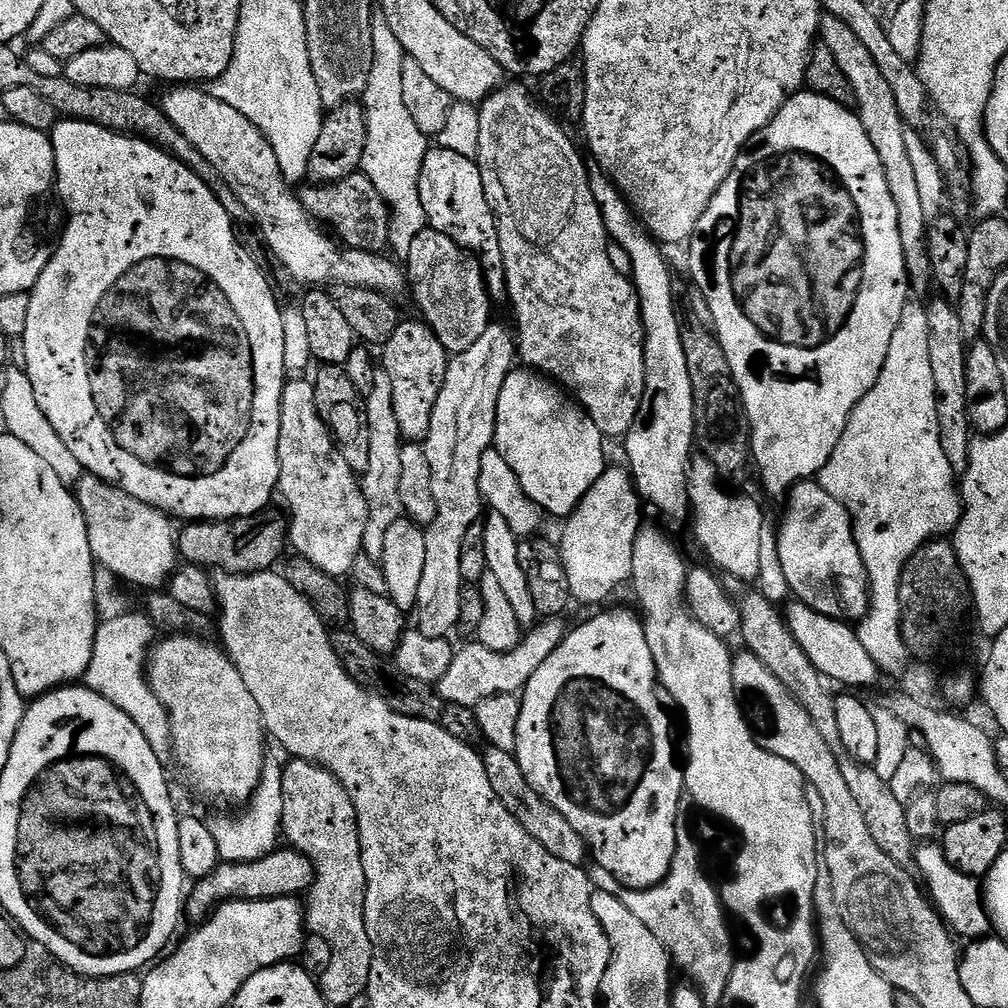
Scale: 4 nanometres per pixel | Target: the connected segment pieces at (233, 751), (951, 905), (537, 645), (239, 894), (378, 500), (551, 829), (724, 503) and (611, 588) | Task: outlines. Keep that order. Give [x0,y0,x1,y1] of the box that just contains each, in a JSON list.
[[148,635,266,806],[914,842,992,940],[438,618,566,709],[182,846,315,922],[362,370,405,562],[482,746,586,865],[688,458,765,582],[558,467,642,605]]

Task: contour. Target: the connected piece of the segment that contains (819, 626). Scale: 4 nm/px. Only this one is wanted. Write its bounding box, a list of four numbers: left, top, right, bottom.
[787,602,882,690]

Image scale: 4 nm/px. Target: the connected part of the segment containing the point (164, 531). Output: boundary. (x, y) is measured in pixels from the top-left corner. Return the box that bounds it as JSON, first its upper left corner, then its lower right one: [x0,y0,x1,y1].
[74,474,178,590]

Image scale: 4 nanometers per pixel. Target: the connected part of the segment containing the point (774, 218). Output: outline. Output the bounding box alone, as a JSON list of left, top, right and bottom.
[686,90,910,497]

